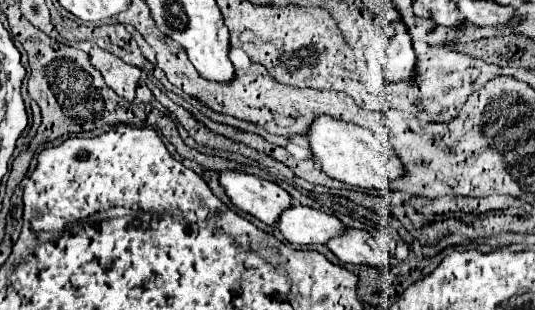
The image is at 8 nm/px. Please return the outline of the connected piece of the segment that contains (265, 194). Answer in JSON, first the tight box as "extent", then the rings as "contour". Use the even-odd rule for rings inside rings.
{"extent":[218,170,292,226],"contour":[[[224,170],[218,172],[218,182],[238,210],[256,216],[268,226],[274,226],[282,208],[292,204],[292,198],[286,190],[252,174]]]}

